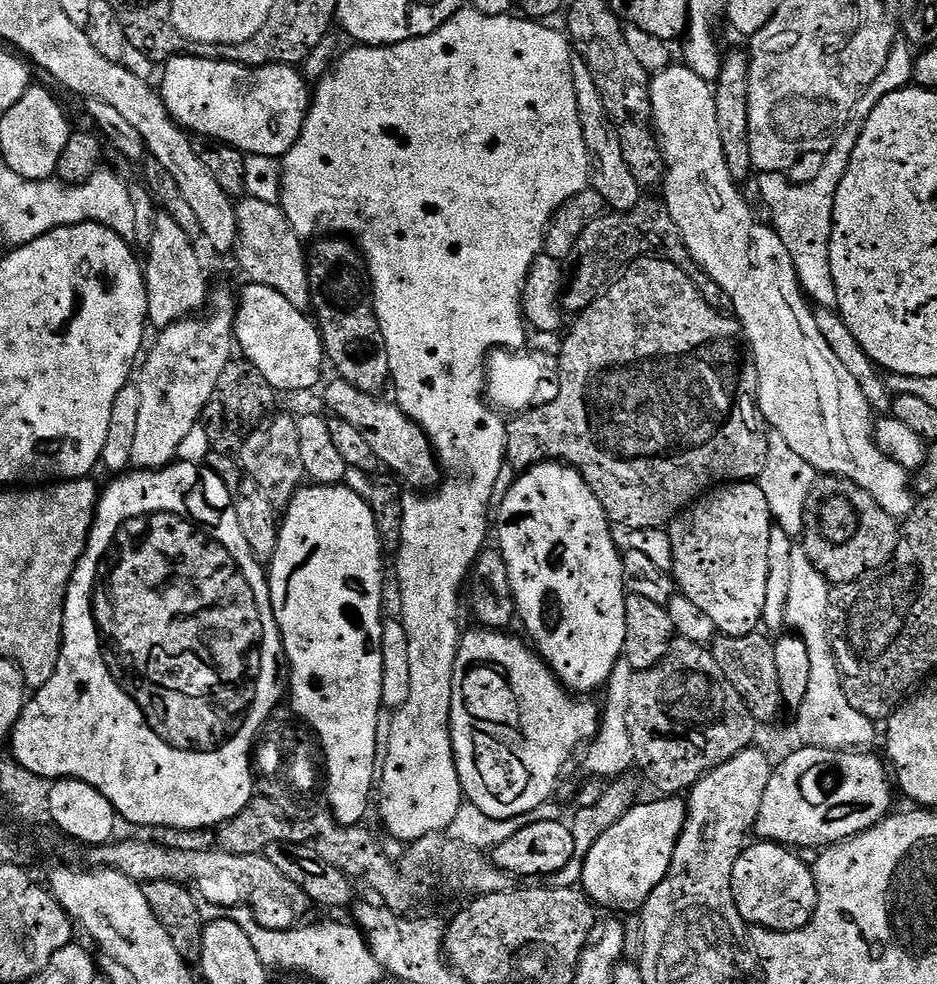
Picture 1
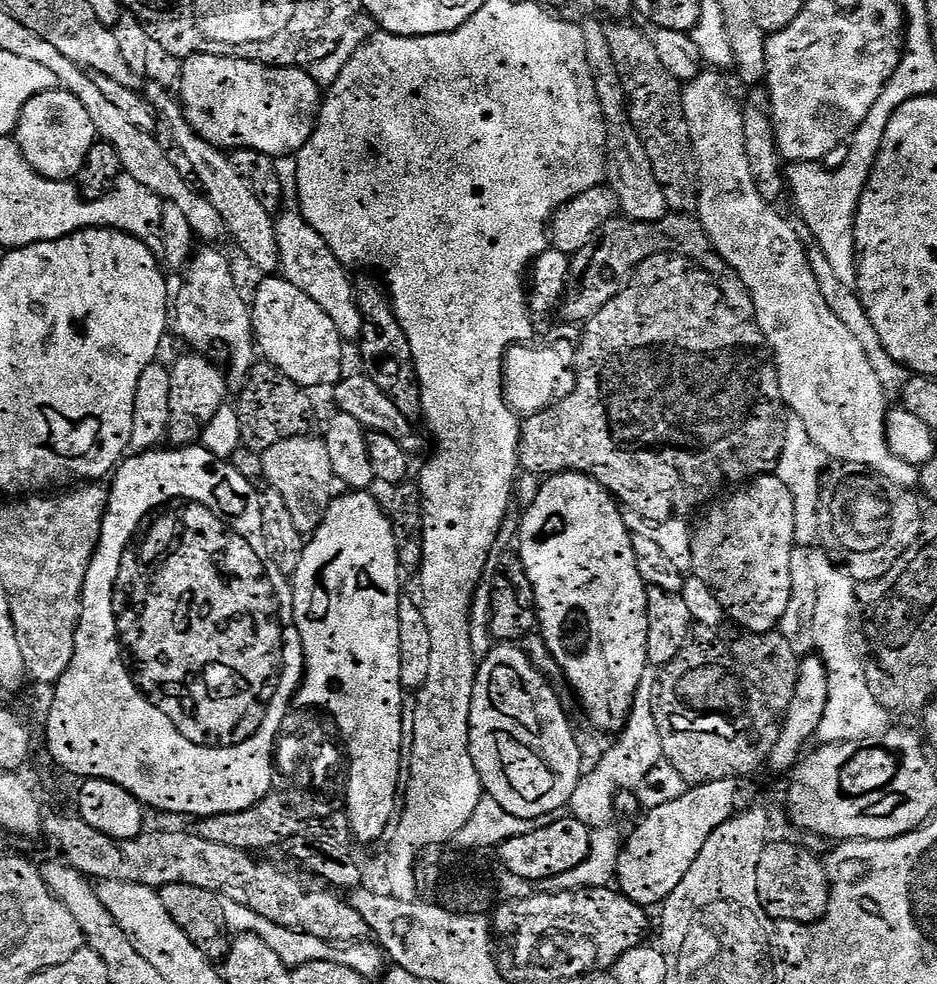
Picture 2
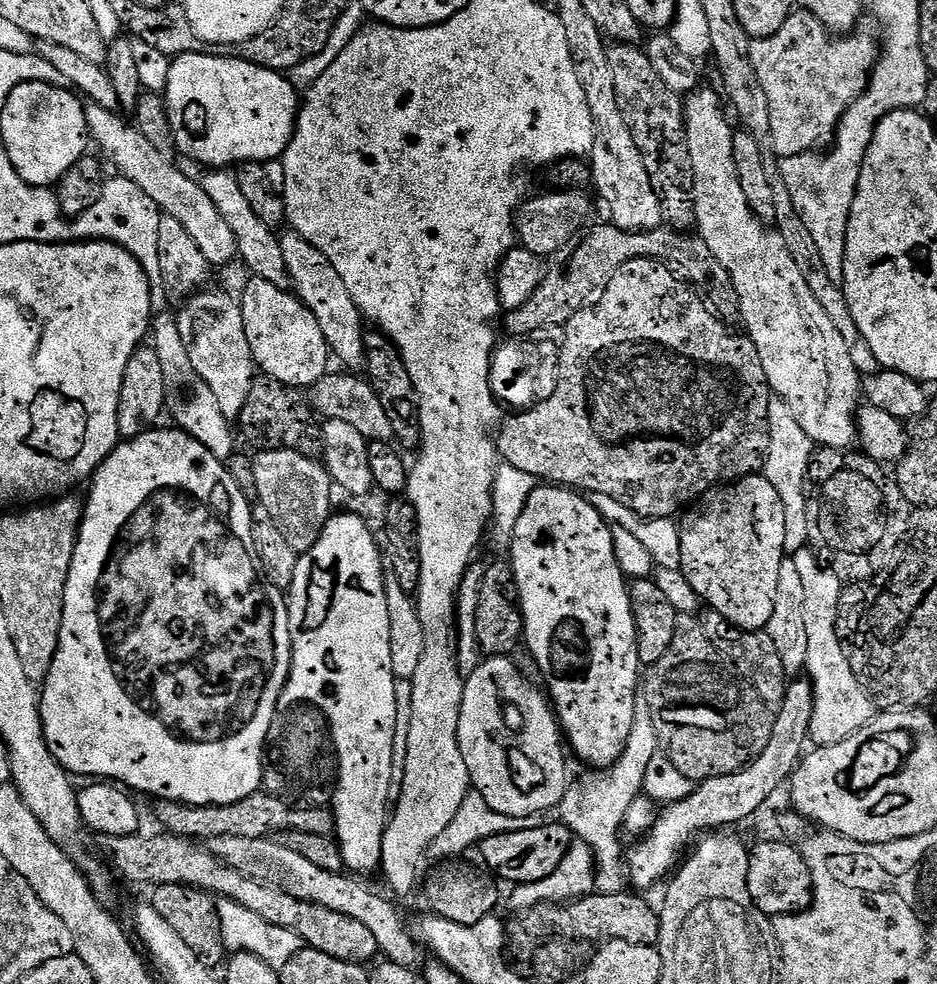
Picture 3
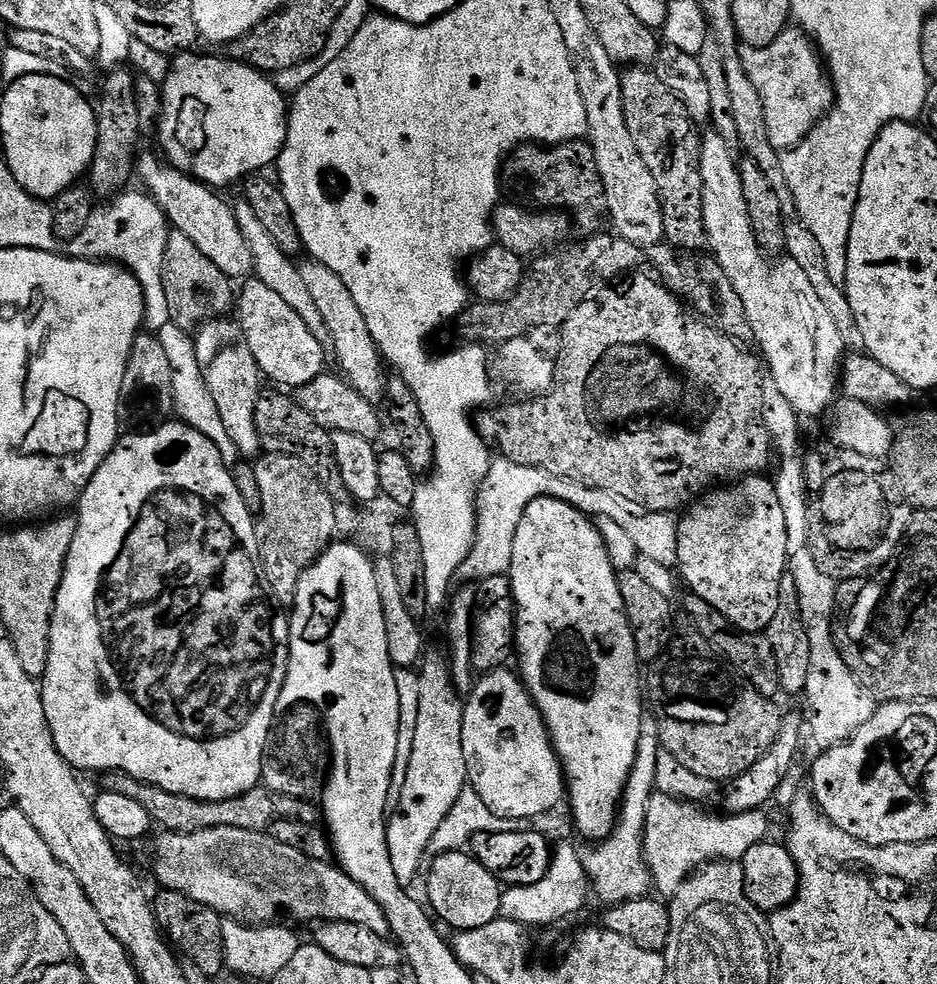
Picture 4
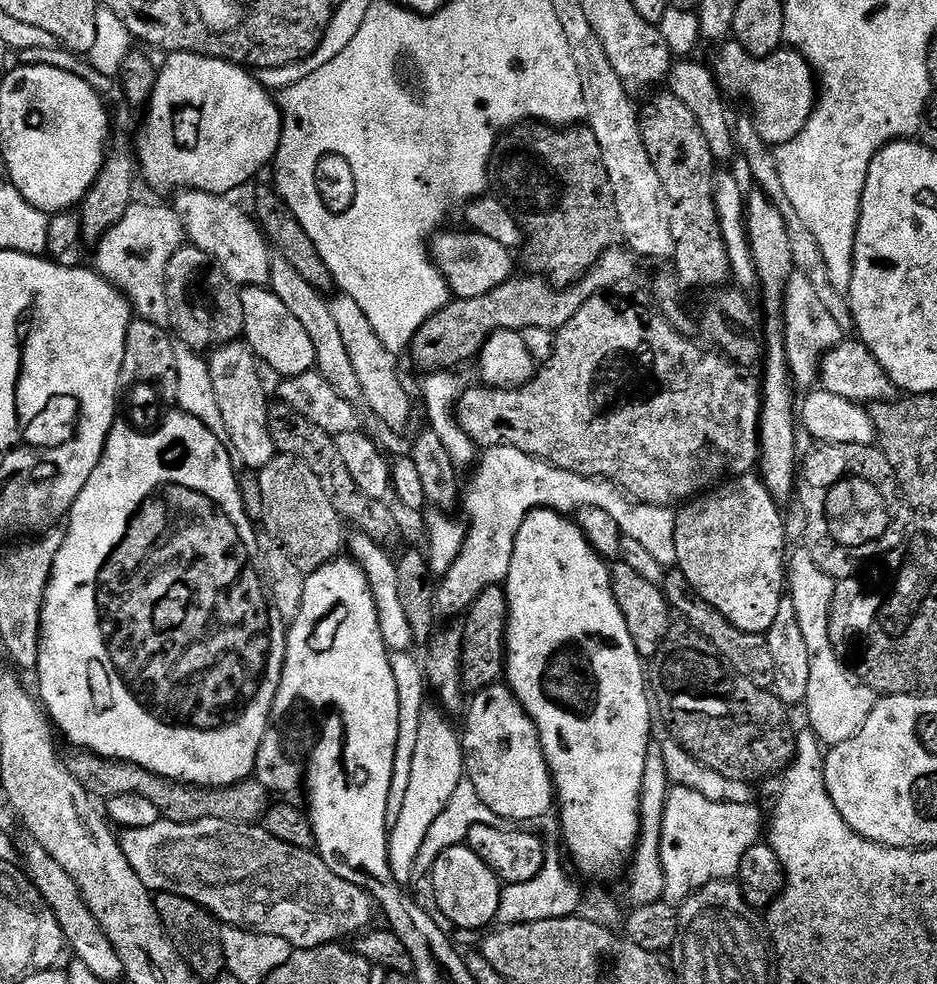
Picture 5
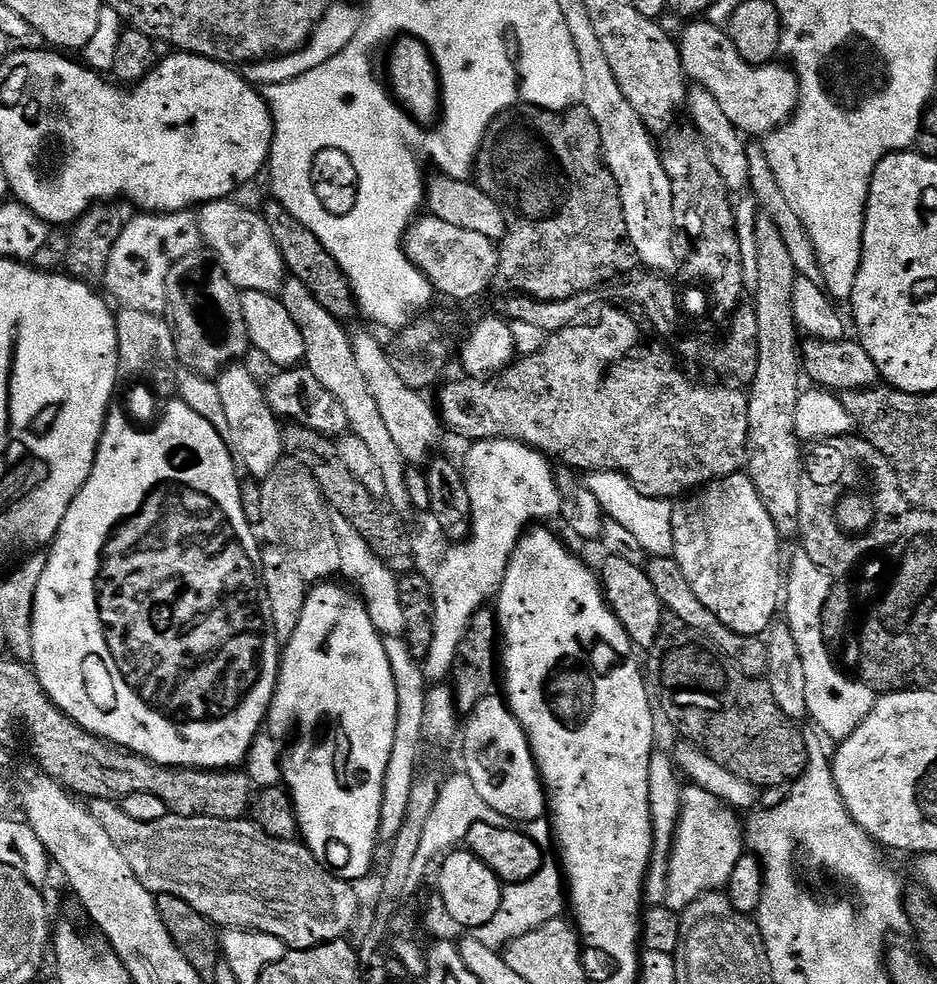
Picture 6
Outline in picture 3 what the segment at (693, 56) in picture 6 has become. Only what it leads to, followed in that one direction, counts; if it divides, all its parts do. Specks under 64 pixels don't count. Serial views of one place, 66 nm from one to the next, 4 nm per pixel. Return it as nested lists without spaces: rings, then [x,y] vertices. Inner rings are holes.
[[[798,10],[788,16],[782,29],[778,30],[770,39],[752,40],[750,43],[750,58],[758,80],[765,80],[761,84],[762,90],[770,106],[770,118],[775,139],[788,140],[792,135],[804,140],[803,147],[808,150],[819,149],[824,139],[827,141],[839,127],[841,117],[867,91],[868,81],[871,80],[872,69],[879,59],[878,44],[859,32],[849,33],[847,36],[834,37],[820,20],[809,12]],[[772,80],[784,83],[773,84]]]

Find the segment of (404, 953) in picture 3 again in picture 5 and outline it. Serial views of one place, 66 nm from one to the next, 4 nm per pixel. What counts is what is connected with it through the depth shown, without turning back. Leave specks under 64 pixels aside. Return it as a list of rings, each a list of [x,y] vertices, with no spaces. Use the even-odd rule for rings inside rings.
[[[161,818],[152,826],[142,829],[125,828],[119,833],[118,839],[120,849],[126,854],[126,858],[134,870],[134,874],[138,874],[138,878],[142,878],[142,882],[147,886],[149,892],[153,894],[157,892],[169,892],[170,894],[178,894],[182,898],[190,898],[195,904],[202,906],[206,911],[212,913],[220,921],[221,925],[233,928],[246,928],[249,932],[261,932],[262,934],[270,934],[278,938],[286,938],[286,942],[290,942],[293,949],[296,950],[322,947],[324,944],[340,942],[344,940],[342,939],[343,936],[353,935],[352,937],[355,937],[357,934],[363,933],[371,925],[368,923],[372,920],[374,901],[364,889],[346,882],[346,878],[338,878],[338,874],[334,874],[334,870],[330,870],[330,866],[326,866],[324,859],[315,851],[298,849],[287,845],[286,842],[272,837],[263,826],[218,822],[218,818],[210,818],[209,820],[194,822],[193,824],[179,824],[178,822],[170,822]]]

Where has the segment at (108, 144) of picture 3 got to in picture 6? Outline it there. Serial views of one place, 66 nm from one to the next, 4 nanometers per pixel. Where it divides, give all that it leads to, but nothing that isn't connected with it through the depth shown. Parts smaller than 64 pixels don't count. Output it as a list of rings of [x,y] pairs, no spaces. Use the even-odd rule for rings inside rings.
[[[225,198],[201,205],[197,211],[203,243],[222,262],[228,280],[240,291],[258,290],[277,295],[288,273],[283,258],[261,213],[256,213]]]

